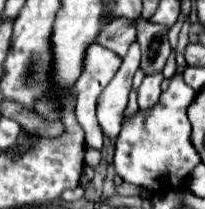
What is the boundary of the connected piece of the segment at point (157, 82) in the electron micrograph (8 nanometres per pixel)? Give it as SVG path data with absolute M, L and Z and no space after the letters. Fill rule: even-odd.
M151 73L143 79L139 87L139 107L141 109L149 109L153 107L153 103L157 103L161 95L161 81L163 81L163 73Z

